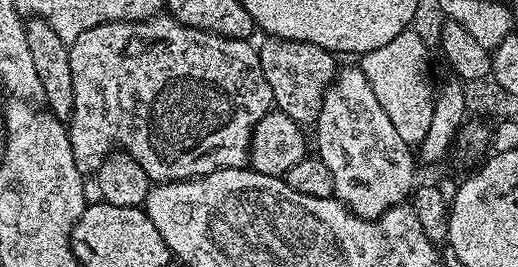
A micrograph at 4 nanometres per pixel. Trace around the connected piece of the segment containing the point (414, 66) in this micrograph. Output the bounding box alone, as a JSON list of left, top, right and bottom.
[360,29,436,145]

